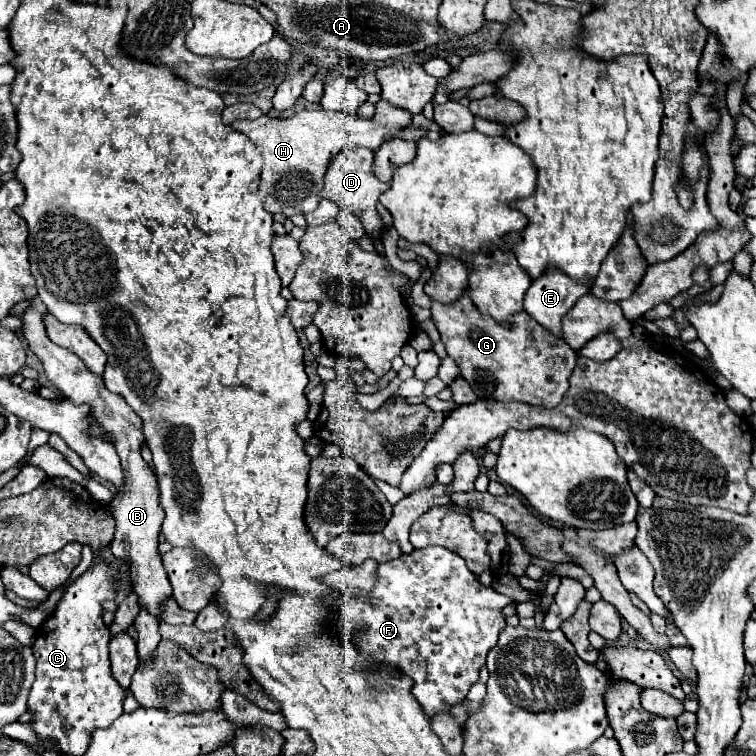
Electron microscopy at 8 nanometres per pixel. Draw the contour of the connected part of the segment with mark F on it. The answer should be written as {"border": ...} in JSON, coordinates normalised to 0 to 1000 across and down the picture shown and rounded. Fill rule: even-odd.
{"border":[[[565,722],[544,733],[530,733],[522,741],[501,746],[496,762],[499,770],[483,788],[454,786],[446,794],[446,817],[435,825],[435,833],[478,862],[475,873],[467,878],[472,889],[501,892],[501,881],[517,881],[546,899],[546,921],[565,947],[594,942],[597,934],[615,926],[620,910],[634,899],[642,868],[657,852],[660,836],[668,831],[663,807],[679,794],[639,775],[610,735],[583,722]]]}

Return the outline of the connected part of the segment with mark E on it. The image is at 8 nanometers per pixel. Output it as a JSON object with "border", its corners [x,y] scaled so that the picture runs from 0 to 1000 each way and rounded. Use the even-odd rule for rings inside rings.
{"border":[[[724,354],[694,386],[692,407],[729,442],[742,444],[742,421],[761,399],[779,386],[779,378],[745,362],[739,354]]]}

